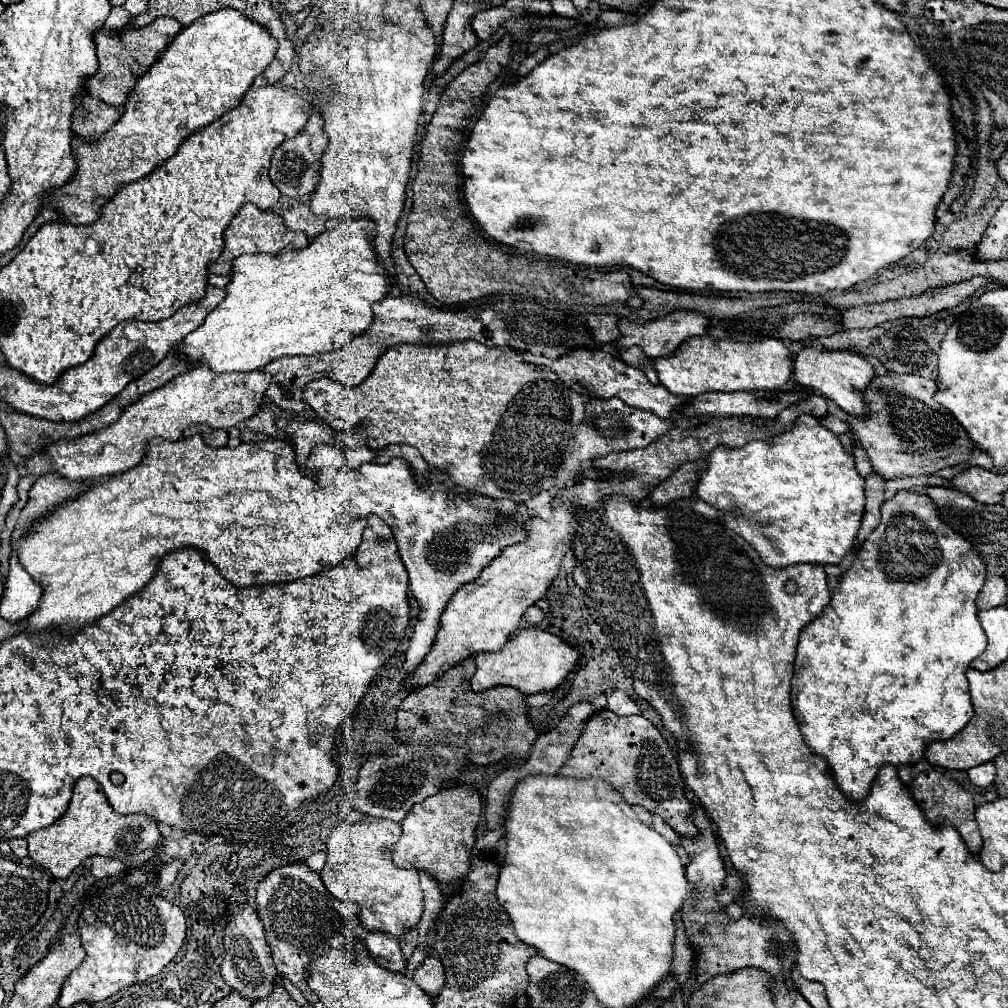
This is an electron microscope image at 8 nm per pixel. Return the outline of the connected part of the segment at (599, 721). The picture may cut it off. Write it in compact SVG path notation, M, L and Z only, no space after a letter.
M612 711L594 713L576 741L570 759L558 773L578 779L602 777L610 781L628 803L642 805L650 813L660 815L678 835L692 839L698 833L692 821L694 807L686 797L676 759L660 731L642 715L620 717Z

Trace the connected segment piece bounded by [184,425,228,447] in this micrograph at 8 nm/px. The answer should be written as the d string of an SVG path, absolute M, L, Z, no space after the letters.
M196 425L196 427L188 427L184 429L184 437L192 437L192 435L202 435L204 441L208 441L208 445L212 447L226 447L228 445L228 433L226 431L216 431L210 429L206 425Z

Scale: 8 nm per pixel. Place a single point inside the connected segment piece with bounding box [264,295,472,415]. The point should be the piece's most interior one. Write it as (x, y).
(407, 318)

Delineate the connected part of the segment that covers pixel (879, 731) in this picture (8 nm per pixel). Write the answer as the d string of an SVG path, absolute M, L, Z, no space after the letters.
M898 491L894 497L882 503L882 521L880 525L868 535L868 539L860 545L856 551L856 557L848 571L842 575L838 587L832 591L830 603L824 607L824 611L800 633L798 647L796 647L796 661L794 661L794 677L792 677L792 709L794 717L800 725L800 731L804 735L806 745L810 749L824 757L830 765L830 771L834 775L834 781L838 783L840 791L844 791L854 801L860 801L868 795L870 785L882 765L906 765L916 763L924 757L926 745L936 739L948 739L954 737L974 715L970 693L968 693L968 681L966 681L966 669L970 663L984 653L986 649L986 637L984 629L978 621L978 609L976 609L976 595L982 589L986 581L986 567L982 557L978 555L972 545L960 537L952 527L948 527L940 519L940 509L936 503L930 501L928 495L920 495L916 491Z

